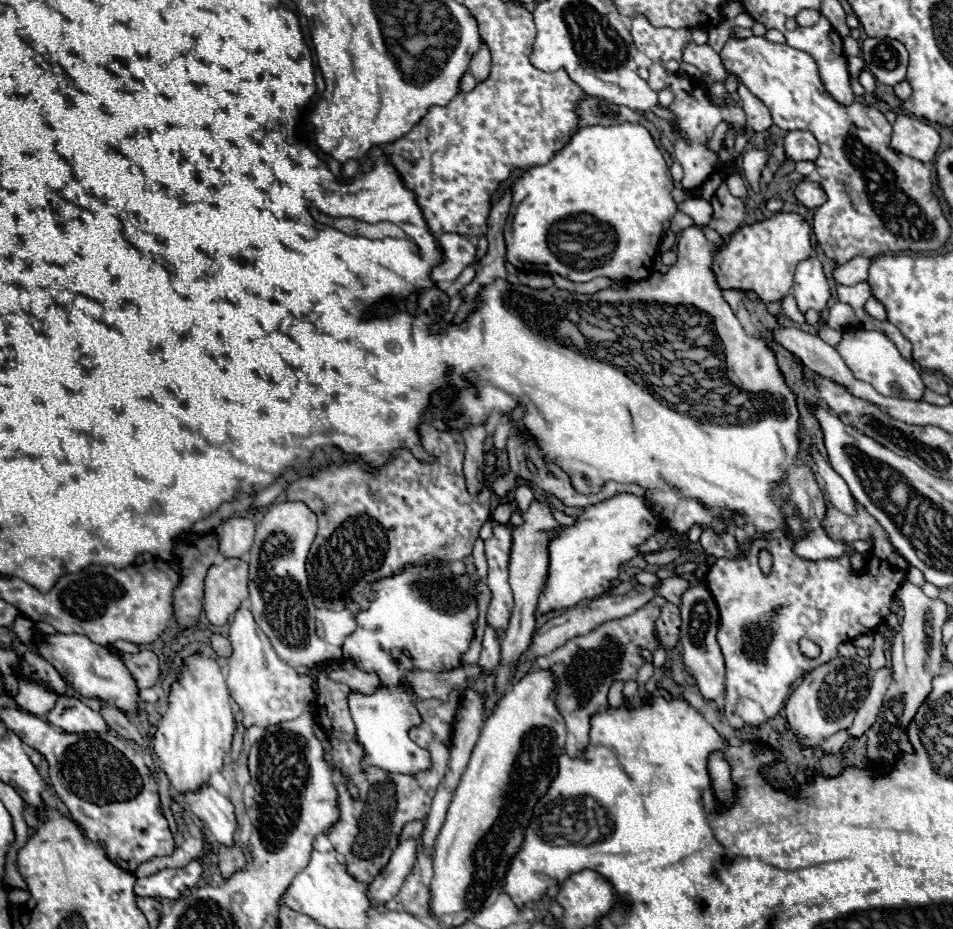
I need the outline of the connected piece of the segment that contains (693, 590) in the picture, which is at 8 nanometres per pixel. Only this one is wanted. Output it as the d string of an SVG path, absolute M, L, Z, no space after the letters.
M696 585L690 587L684 597L682 597L682 627L680 627L680 635L682 635L682 647L684 647L684 667L688 671L688 675L694 679L694 685L700 689L702 697L708 701L716 701L724 691L724 657L720 651L720 645L716 641L716 631L718 631L718 609L716 609L716 601L714 597L708 593L706 585Z

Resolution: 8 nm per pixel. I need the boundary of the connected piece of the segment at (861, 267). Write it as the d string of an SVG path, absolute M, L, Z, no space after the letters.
M854 257L852 261L836 267L834 279L840 285L856 285L856 283L862 283L862 281L866 281L868 267L870 267L870 259L866 259L866 257Z

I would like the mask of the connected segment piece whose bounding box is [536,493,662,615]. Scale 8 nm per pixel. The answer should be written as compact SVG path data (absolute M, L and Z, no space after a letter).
M620 493L608 501L586 507L584 513L576 517L574 525L562 525L560 535L552 537L548 543L550 567L536 615L570 609L580 601L592 601L604 595L618 577L620 565L638 555L638 547L658 529L658 525L662 525L662 521L652 515L644 499L630 493Z

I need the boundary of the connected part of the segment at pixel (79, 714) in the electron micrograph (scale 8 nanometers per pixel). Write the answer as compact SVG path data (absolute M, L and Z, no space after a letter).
M60 695L54 711L50 711L46 715L46 719L48 719L48 723L54 723L56 727L64 729L66 733L84 733L84 731L100 733L100 731L108 729L104 725L104 719L100 717L100 713L86 707L80 699L68 697L68 695Z

